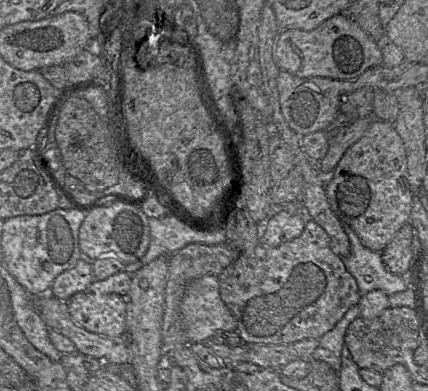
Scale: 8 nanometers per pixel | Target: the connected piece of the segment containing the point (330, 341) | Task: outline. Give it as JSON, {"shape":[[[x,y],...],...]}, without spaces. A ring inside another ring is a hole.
{"shape":[[[358,304],[351,307],[338,321],[332,330],[319,339],[319,346],[313,352],[313,360],[324,361],[332,369],[339,372],[341,369],[341,353],[344,346],[344,337],[350,323],[360,316]]]}

